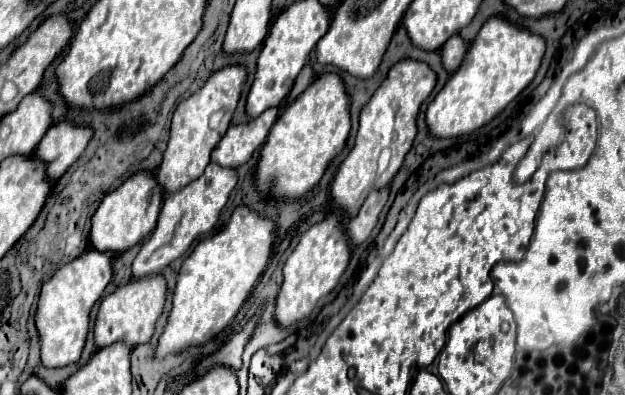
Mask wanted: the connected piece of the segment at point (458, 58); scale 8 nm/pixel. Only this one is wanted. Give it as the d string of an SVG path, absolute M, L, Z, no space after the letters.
M460 36L448 38L442 46L442 66L448 72L454 72L460 66L464 54L466 54L466 42Z

